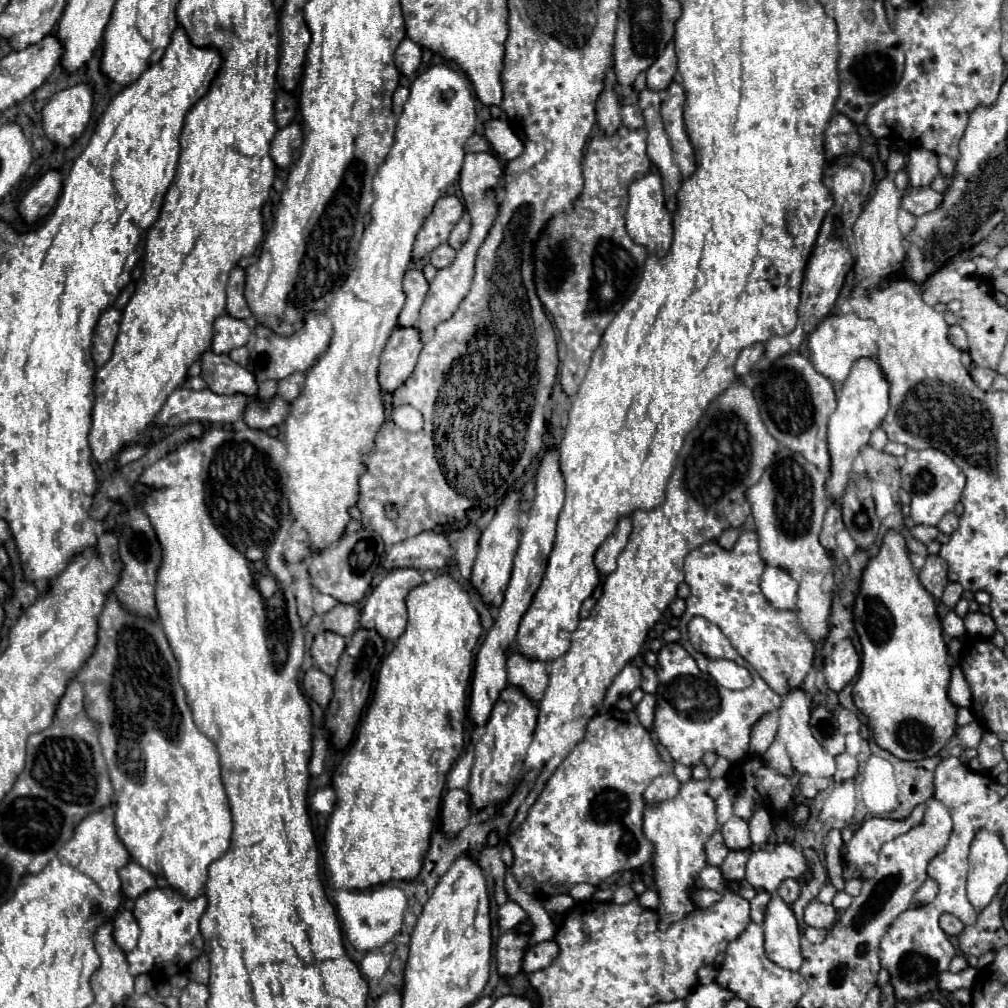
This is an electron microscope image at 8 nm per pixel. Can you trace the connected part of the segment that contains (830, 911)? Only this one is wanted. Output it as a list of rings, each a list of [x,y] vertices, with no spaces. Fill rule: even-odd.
[[[812,900],[804,910],[804,922],[812,928],[832,928],[838,914],[832,904],[822,904],[818,900]]]

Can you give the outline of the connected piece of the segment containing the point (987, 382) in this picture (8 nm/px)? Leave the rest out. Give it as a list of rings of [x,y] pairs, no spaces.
[[[972,368],[970,370],[970,376],[974,378],[974,382],[976,382],[978,388],[990,390],[990,386],[992,386],[994,378],[998,376],[998,372],[996,370],[990,370],[990,368]]]

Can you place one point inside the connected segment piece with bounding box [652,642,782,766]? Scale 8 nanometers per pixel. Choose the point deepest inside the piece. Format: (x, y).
(694, 716)

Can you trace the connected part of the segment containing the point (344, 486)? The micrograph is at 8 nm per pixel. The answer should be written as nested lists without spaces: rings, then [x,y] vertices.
[[[438,64],[438,66],[432,66],[428,68],[426,72],[422,72],[414,84],[410,86],[410,98],[408,102],[404,104],[404,110],[402,114],[398,116],[398,124],[396,124],[396,134],[394,134],[394,144],[386,156],[386,160],[380,164],[376,176],[374,176],[374,204],[370,208],[370,214],[372,214],[372,222],[366,226],[364,230],[364,236],[360,240],[360,246],[358,246],[358,252],[356,252],[356,264],[352,268],[352,272],[348,274],[346,282],[336,290],[326,314],[334,326],[334,334],[332,334],[332,342],[328,346],[328,350],[318,358],[318,362],[308,370],[306,374],[306,382],[304,382],[304,388],[300,392],[300,396],[296,400],[290,402],[290,414],[284,422],[284,442],[286,442],[286,448],[288,448],[288,454],[284,458],[284,470],[288,474],[288,504],[290,504],[290,514],[292,514],[292,520],[294,520],[294,526],[302,528],[308,532],[308,540],[310,540],[310,550],[312,554],[320,554],[324,552],[330,544],[338,542],[342,538],[342,534],[346,532],[346,526],[350,522],[350,514],[348,510],[352,506],[356,506],[358,502],[358,496],[360,496],[360,476],[366,472],[366,464],[364,464],[364,456],[372,452],[374,448],[374,438],[380,430],[380,426],[384,424],[386,416],[384,416],[384,396],[382,396],[382,388],[380,388],[380,382],[378,382],[378,366],[380,366],[380,354],[388,342],[388,336],[392,334],[392,330],[398,326],[398,316],[402,312],[402,306],[404,306],[404,300],[406,300],[406,294],[402,290],[402,280],[404,280],[404,272],[408,270],[408,264],[412,262],[412,246],[414,246],[414,238],[418,234],[418,230],[422,228],[424,220],[430,216],[436,200],[440,196],[446,194],[448,186],[456,182],[458,174],[460,174],[460,168],[462,168],[462,160],[464,160],[464,142],[474,134],[474,128],[476,128],[476,98],[474,98],[474,92],[472,92],[472,84],[470,80],[466,78],[464,72],[460,70],[454,70],[450,66],[444,66],[444,64]]]

